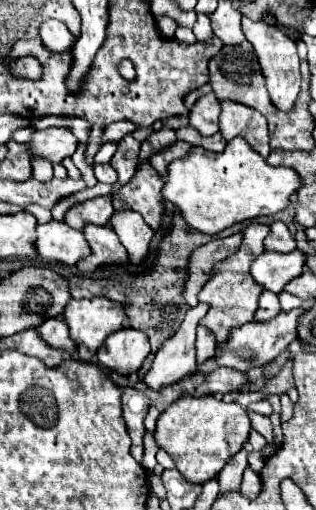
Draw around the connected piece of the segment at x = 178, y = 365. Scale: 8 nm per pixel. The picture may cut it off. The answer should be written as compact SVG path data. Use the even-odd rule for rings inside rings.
M205 303L189 309L179 329L159 347L151 369L143 377L143 383L151 391L159 393L163 387L179 383L183 377L195 373L195 329L207 309Z

